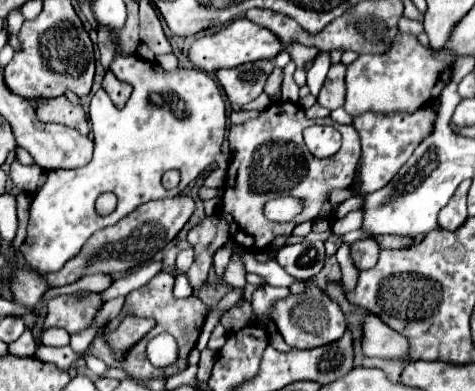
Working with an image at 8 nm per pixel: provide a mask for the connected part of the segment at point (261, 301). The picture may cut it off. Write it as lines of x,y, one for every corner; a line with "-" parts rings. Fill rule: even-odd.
257,286
255,292
253,292
253,298
251,298
251,308
255,312
257,318
263,318
263,320
269,320
269,310
271,306
279,300
279,298
285,298
289,296
289,288
275,288
275,286

